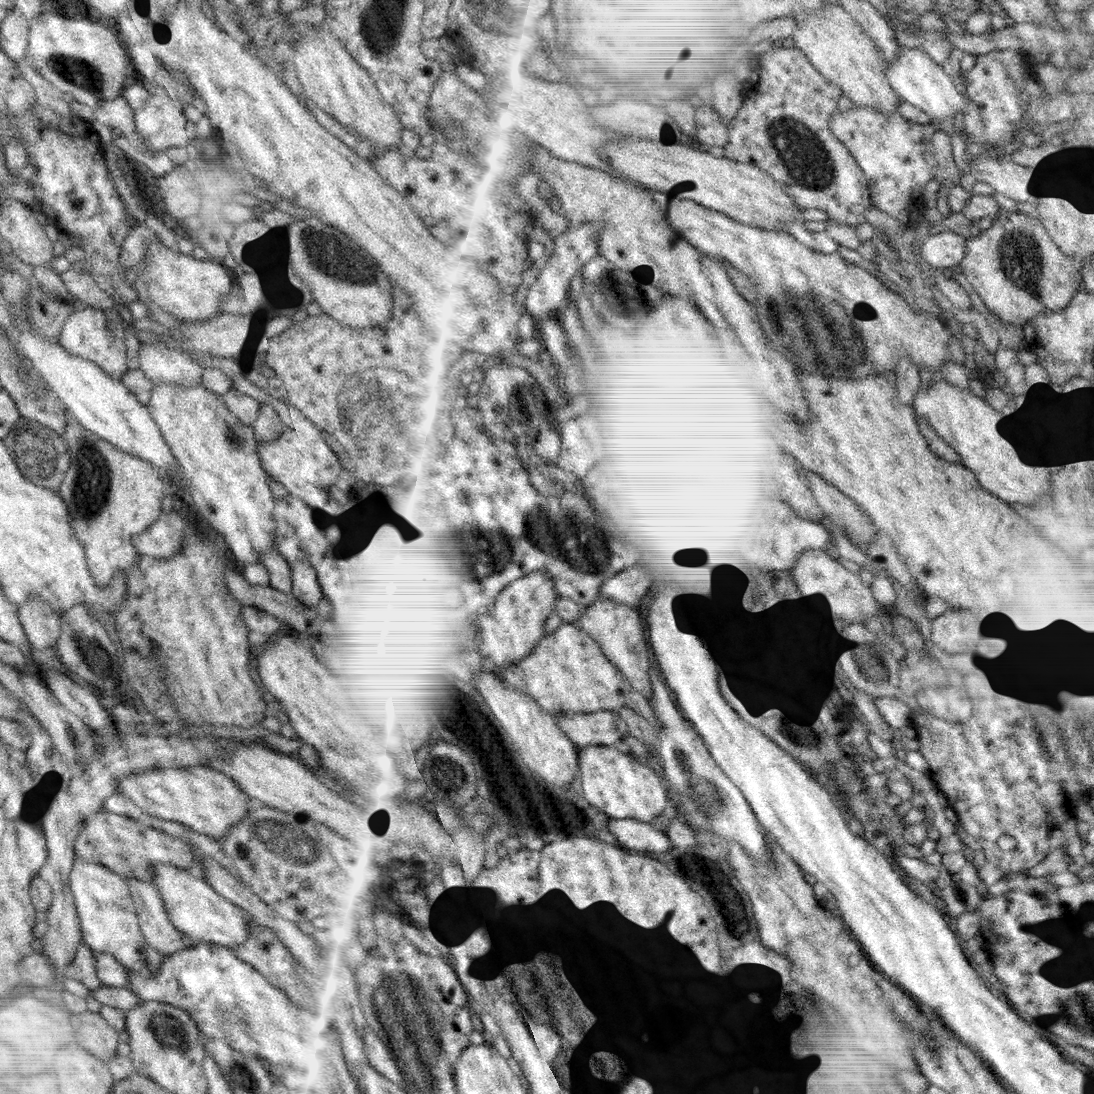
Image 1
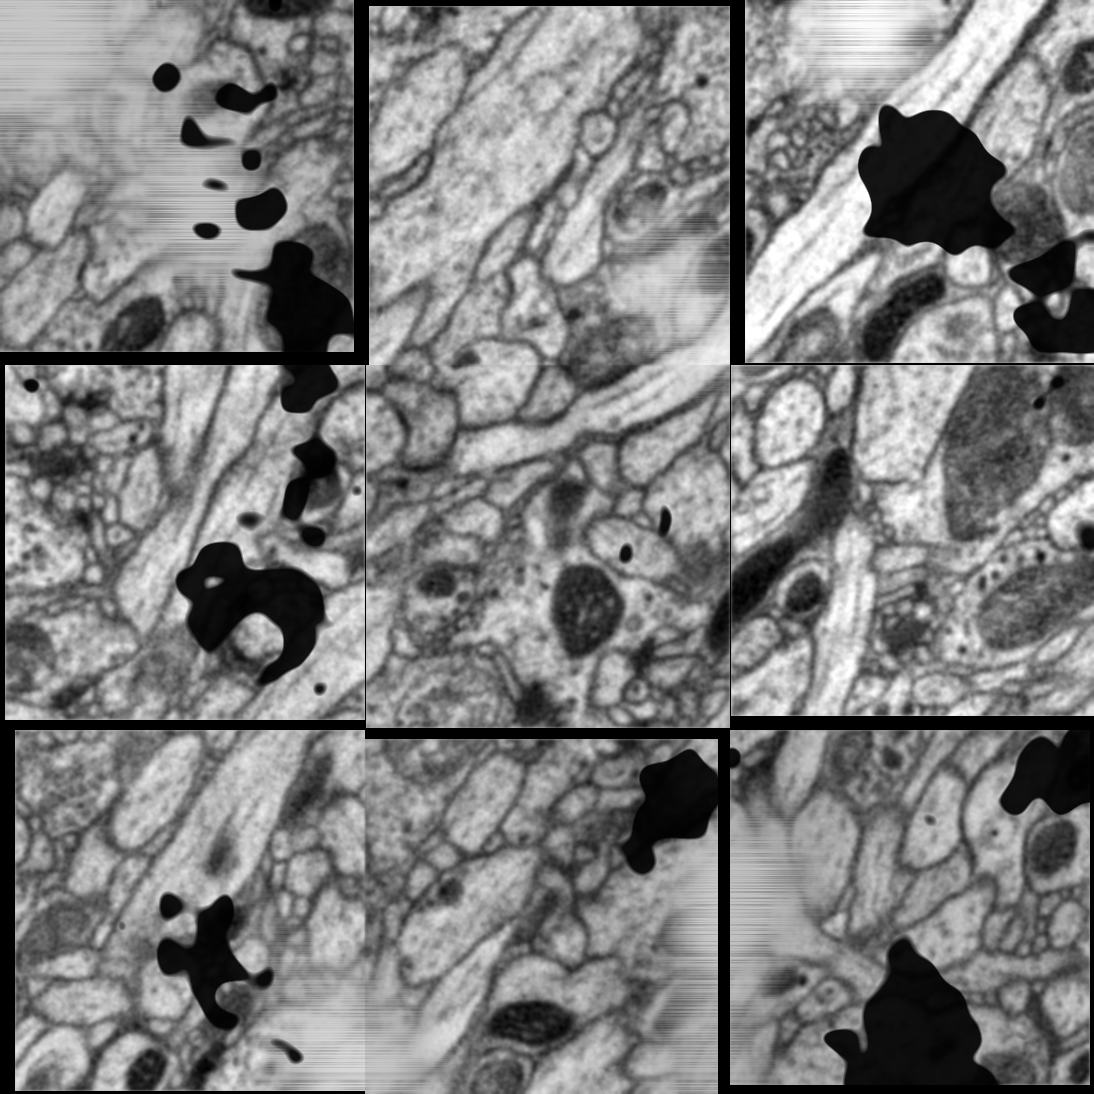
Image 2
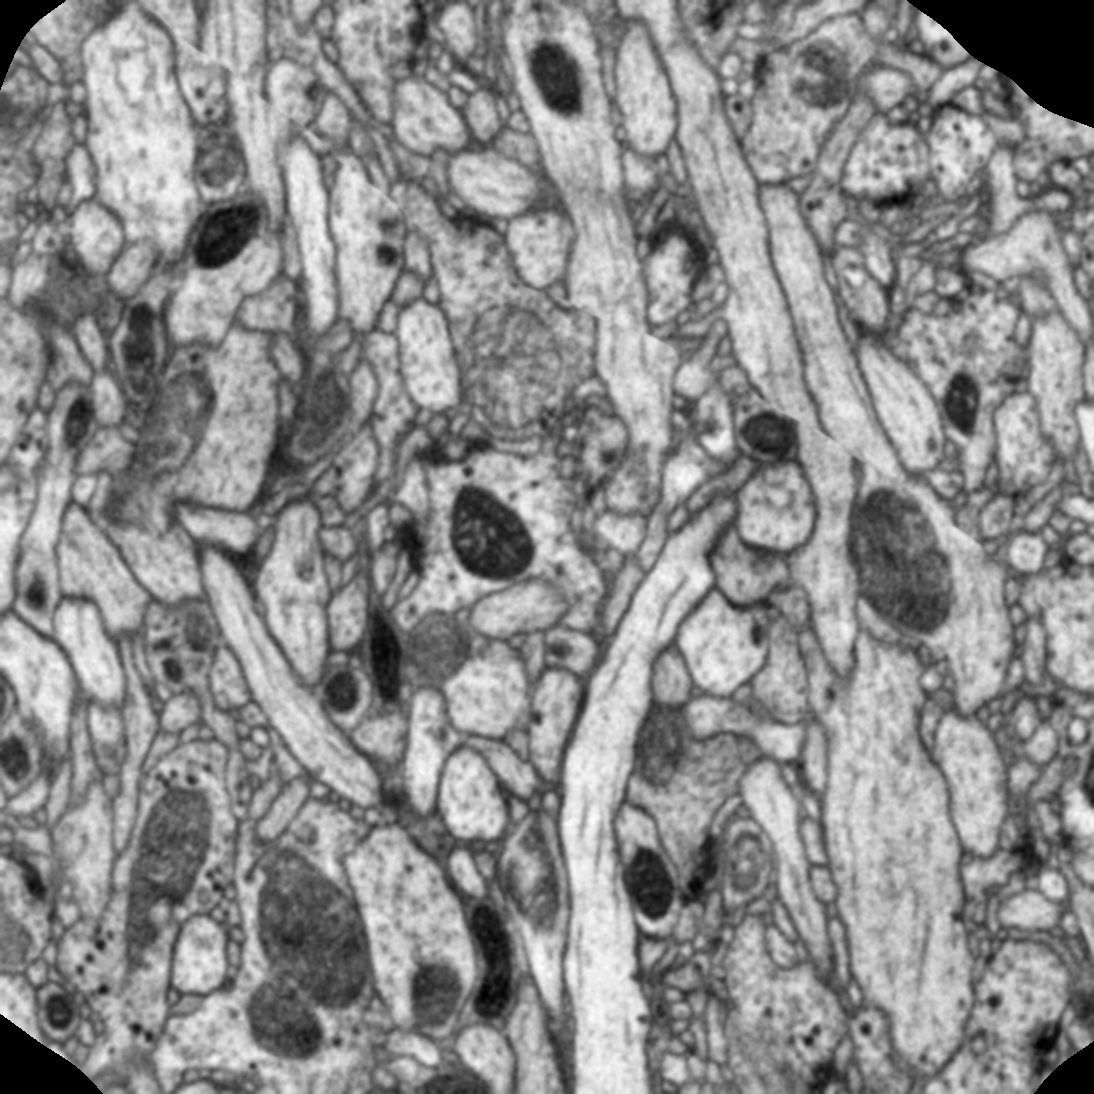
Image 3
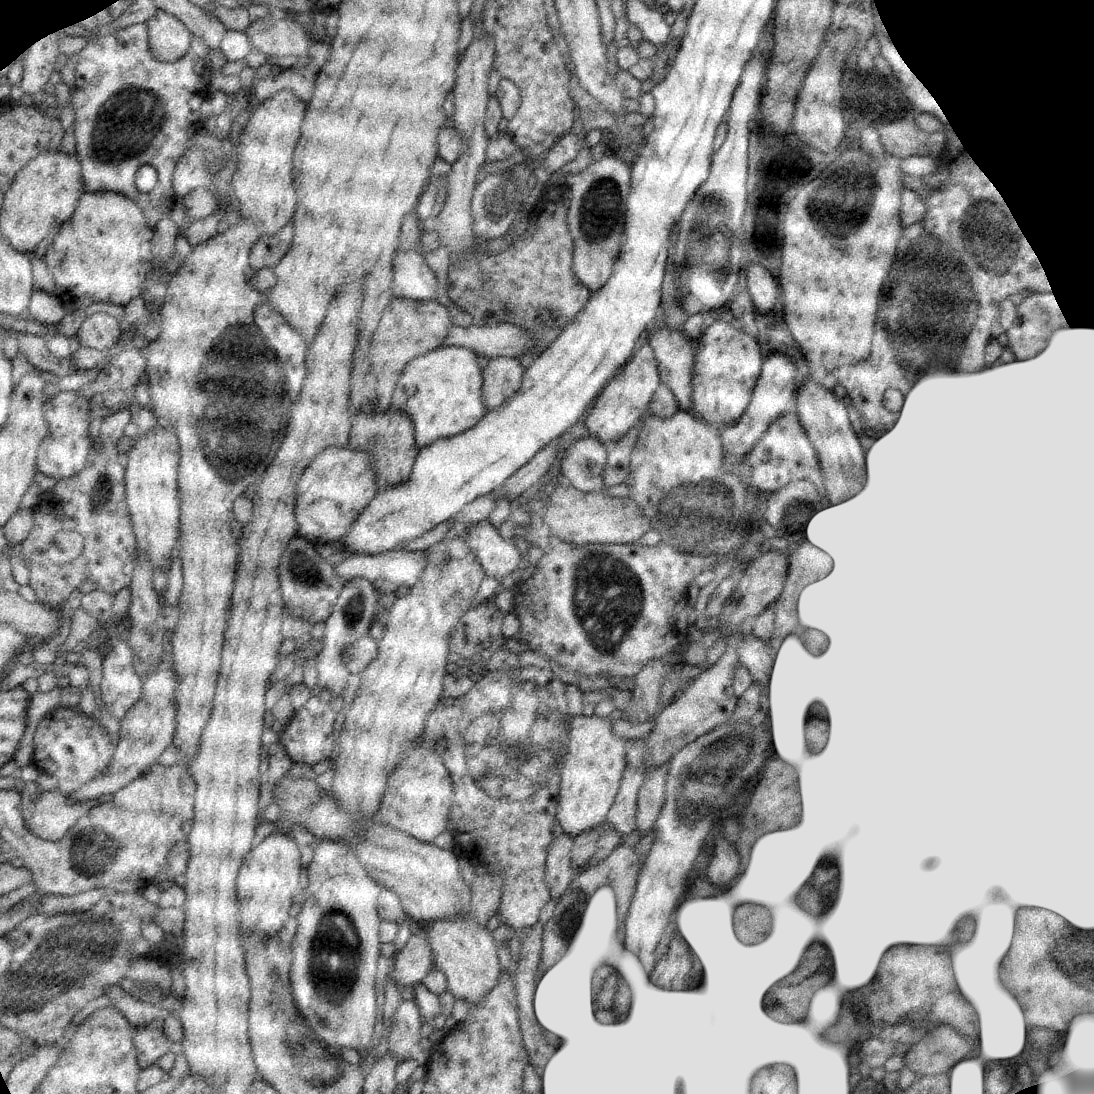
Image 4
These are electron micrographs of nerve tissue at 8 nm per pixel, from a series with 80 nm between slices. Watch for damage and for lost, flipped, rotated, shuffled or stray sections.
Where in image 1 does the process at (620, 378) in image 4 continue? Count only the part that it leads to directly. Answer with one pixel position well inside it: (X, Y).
(617, 629)

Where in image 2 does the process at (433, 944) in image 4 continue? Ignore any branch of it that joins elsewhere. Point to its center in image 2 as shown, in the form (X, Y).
(338, 928)

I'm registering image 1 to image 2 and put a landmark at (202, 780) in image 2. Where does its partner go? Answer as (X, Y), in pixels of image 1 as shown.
(359, 149)

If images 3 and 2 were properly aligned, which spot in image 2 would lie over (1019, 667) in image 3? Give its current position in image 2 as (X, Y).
(292, 131)

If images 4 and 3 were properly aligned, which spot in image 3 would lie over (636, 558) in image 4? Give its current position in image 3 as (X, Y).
(476, 582)

